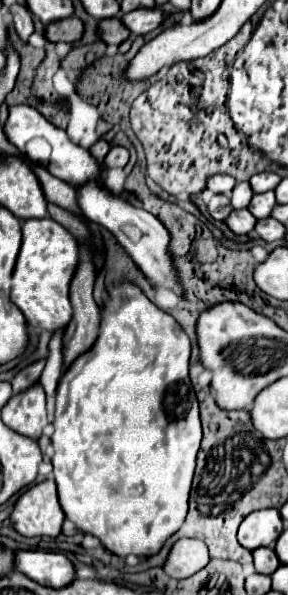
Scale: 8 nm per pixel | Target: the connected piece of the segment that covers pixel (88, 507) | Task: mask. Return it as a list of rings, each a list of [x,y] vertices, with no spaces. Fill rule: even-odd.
[[[121,284],[111,292],[111,298],[117,296],[117,302],[123,304],[105,304],[103,308],[103,318],[101,318],[101,334],[95,342],[95,346],[79,356],[69,370],[63,374],[59,388],[57,388],[57,402],[55,402],[55,432],[53,432],[53,468],[55,468],[55,482],[57,482],[57,494],[59,494],[59,504],[65,512],[65,516],[81,530],[83,534],[91,534],[99,538],[105,550],[111,554],[125,558],[129,554],[135,556],[153,556],[157,554],[165,540],[173,536],[185,522],[187,508],[189,508],[189,492],[191,492],[191,482],[193,482],[193,472],[195,472],[195,456],[199,452],[199,442],[201,442],[201,422],[199,422],[199,406],[197,398],[193,392],[193,386],[189,384],[189,338],[181,330],[181,326],[171,318],[167,312],[159,310],[153,302],[145,298],[145,294],[133,286],[133,284]]]

